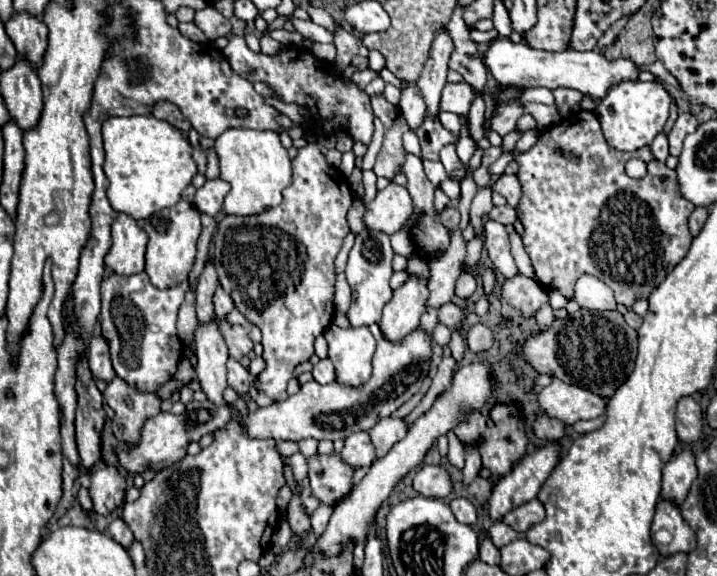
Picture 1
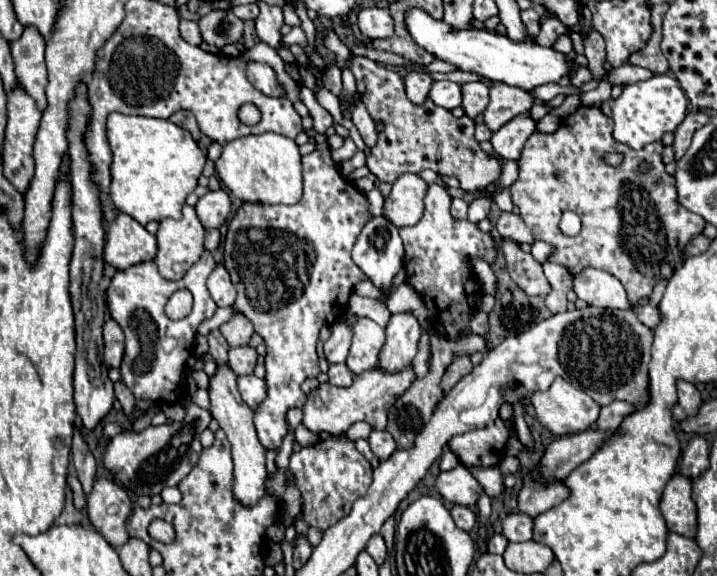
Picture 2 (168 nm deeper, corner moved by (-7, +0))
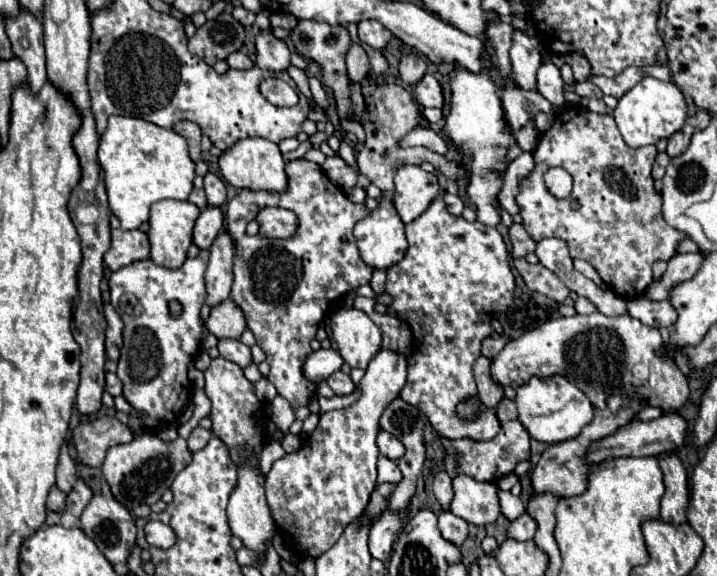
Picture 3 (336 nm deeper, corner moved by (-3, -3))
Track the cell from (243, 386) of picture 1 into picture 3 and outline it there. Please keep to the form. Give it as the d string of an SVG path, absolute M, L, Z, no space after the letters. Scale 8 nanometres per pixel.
M220 339L218 341L218 351L224 359L236 363L238 367L246 367L248 363L252 363L252 355L250 355L250 347L246 347L242 341L236 339Z

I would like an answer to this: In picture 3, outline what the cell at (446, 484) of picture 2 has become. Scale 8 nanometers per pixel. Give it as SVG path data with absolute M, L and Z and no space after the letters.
M456 475L452 483L454 499L450 511L454 515L476 527L486 527L496 521L496 517L500 515L496 483L480 483L468 475Z

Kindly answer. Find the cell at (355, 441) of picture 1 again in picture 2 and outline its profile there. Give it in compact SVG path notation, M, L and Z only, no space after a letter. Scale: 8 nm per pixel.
M372 430L368 436L368 444L372 454L378 460L388 460L392 456L392 452L396 450L396 442L392 440L392 436L388 436L388 432L376 432Z

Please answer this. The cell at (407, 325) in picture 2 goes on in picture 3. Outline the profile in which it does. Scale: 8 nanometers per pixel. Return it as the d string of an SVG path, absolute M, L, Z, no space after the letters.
M380 351L370 361L366 375L360 381L360 399L348 407L322 413L318 427L300 449L286 454L272 465L264 481L268 507L272 511L278 529L294 543L294 547L300 553L318 559L340 539L344 527L352 523L352 519L364 513L370 501L370 493L376 487L376 461L380 455L376 447L376 435L380 433L380 417L384 409L400 395L404 383L406 383L406 357L400 355L398 351Z

